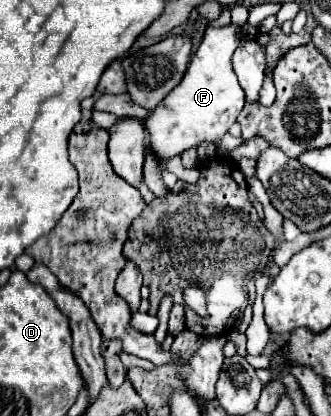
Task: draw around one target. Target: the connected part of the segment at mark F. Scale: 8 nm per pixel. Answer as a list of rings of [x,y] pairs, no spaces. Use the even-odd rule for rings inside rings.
[[[231,23],[225,27],[209,27],[203,33],[203,41],[193,55],[189,69],[181,83],[157,105],[151,117],[145,119],[147,145],[157,153],[161,161],[173,155],[181,155],[189,147],[197,147],[203,141],[215,143],[237,121],[245,105],[245,91],[241,89],[237,75],[233,73],[231,57],[241,39],[241,27]]]

